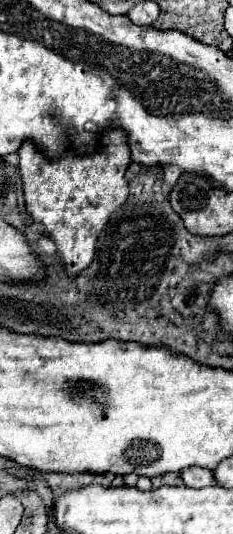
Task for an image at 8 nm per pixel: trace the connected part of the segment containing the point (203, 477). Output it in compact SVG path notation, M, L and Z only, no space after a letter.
M188 467L180 475L182 475L182 481L186 487L208 487L208 485L216 483L212 477L212 471L202 469L202 467Z

